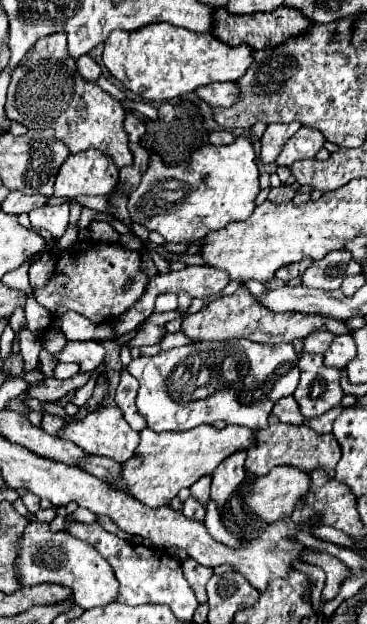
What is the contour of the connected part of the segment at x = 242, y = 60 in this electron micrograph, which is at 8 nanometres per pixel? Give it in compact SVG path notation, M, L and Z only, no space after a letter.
M152 23L138 31L114 31L106 39L102 61L112 77L148 101L170 101L216 81L238 81L252 63L252 47L228 47L210 33L194 33L170 23Z

